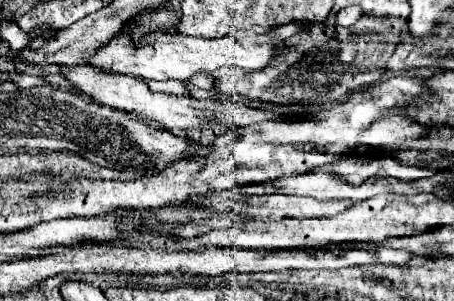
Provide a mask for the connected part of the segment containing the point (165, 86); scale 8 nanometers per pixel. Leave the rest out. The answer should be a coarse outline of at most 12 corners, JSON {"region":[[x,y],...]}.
{"region":[[179,80],[147,81],[154,92],[189,95]]}

